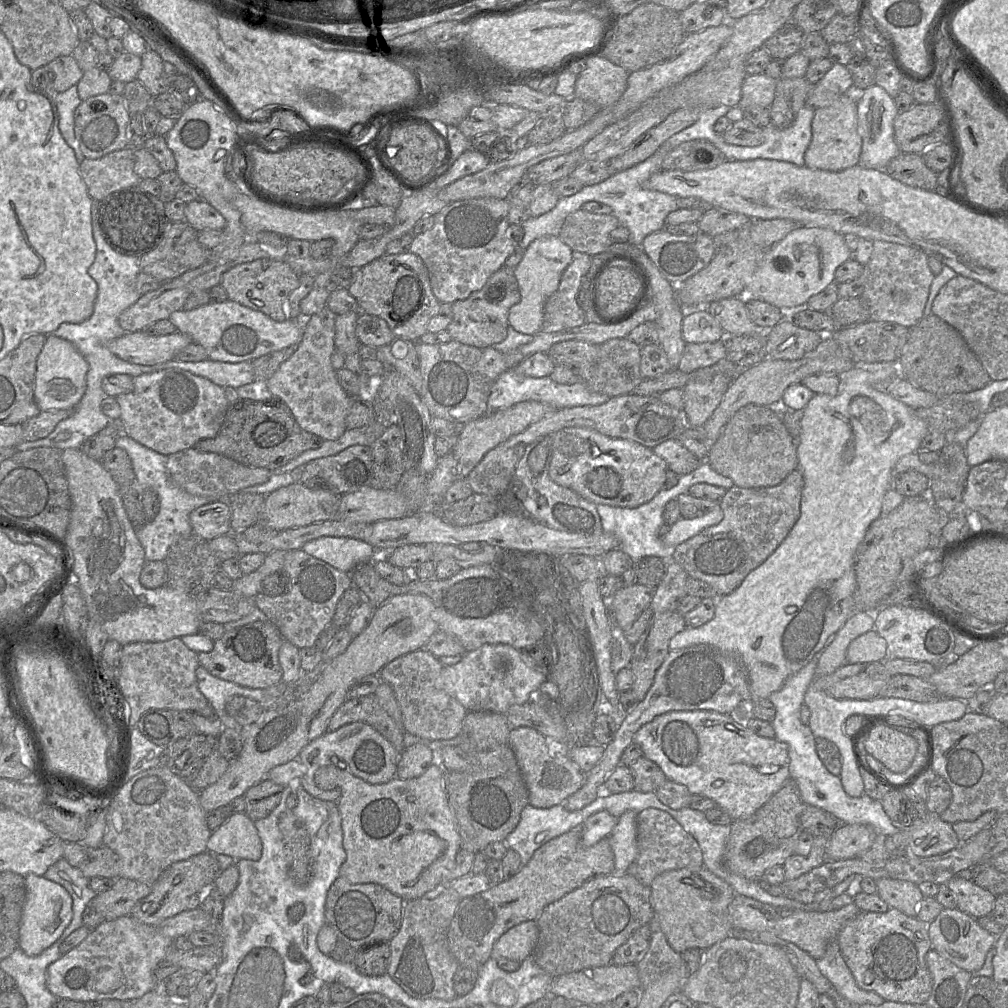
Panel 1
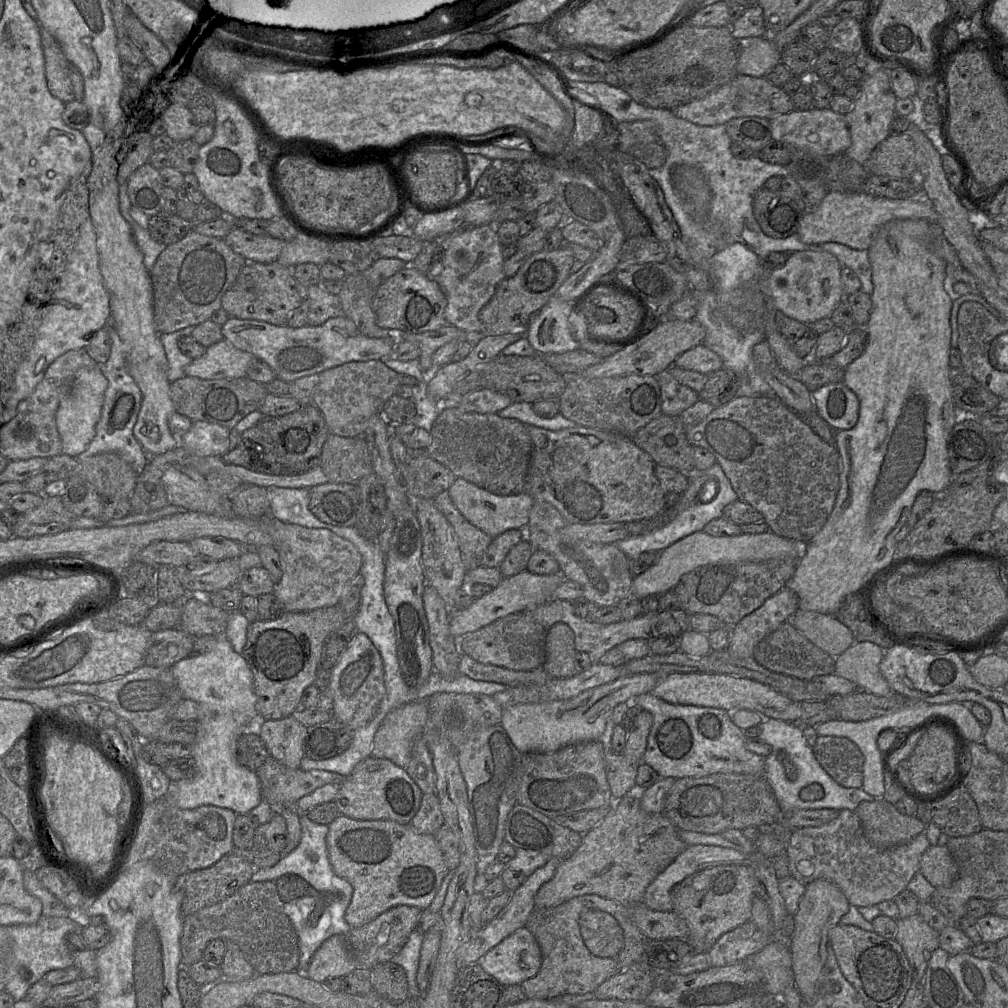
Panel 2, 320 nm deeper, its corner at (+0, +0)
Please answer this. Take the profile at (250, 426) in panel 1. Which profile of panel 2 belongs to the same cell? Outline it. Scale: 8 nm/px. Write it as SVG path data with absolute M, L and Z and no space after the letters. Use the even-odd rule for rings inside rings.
M313 404L283 416L263 416L241 434L238 445L222 455L227 464L270 475L293 476L320 466L322 448L330 432L322 412Z

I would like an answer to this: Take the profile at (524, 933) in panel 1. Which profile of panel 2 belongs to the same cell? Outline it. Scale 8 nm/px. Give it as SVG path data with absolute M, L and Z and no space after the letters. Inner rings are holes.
M524 926L504 938L478 961L503 986L521 985L534 977L542 963L538 942Z

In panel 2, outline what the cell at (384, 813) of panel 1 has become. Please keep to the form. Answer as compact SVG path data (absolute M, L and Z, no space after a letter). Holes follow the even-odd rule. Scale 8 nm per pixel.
M340 814L329 824L326 845L333 872L348 881L353 888L352 898L345 912L345 920L351 928L360 927L399 905L428 909L449 871L435 836L419 833L410 824L391 820L356 820Z

